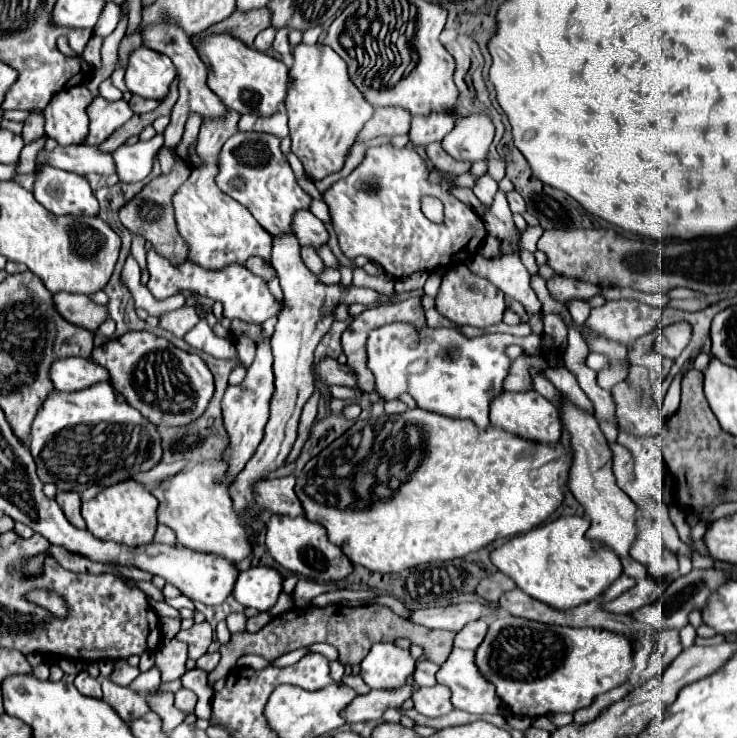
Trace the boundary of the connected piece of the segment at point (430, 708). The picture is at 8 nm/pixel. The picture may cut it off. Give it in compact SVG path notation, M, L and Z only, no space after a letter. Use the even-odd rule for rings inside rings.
M440 683L434 687L418 689L412 695L412 701L414 701L416 711L426 717L442 717L454 709L450 703L450 691Z

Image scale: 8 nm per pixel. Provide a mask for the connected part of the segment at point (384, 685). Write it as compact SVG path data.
M376 643L362 661L360 675L370 689L398 689L414 671L414 665L416 661L408 649L394 643Z

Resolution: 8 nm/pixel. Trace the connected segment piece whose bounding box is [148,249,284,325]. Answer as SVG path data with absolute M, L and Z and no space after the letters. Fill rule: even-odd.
M154 249L148 251L148 271L150 271L150 281L148 281L148 289L154 295L154 299L168 299L172 295L178 295L182 291L192 291L196 295L206 295L208 299L220 301L224 307L224 317L226 319L240 319L244 323L252 323L252 325L262 325L266 319L270 317L278 317L280 311L284 309L284 303L278 301L268 285L264 283L262 277L256 277L252 271L248 271L244 265L240 263L230 263L224 269L212 271L212 269L204 269L192 261L184 261L184 263L170 263L166 257L160 257Z

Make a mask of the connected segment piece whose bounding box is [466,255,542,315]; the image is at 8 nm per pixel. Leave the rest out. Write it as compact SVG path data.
M474 255L466 261L468 269L488 281L492 281L498 289L502 289L510 299L524 305L528 315L540 311L540 301L530 287L530 273L522 265L518 255L508 255L502 259L484 259L482 255Z

